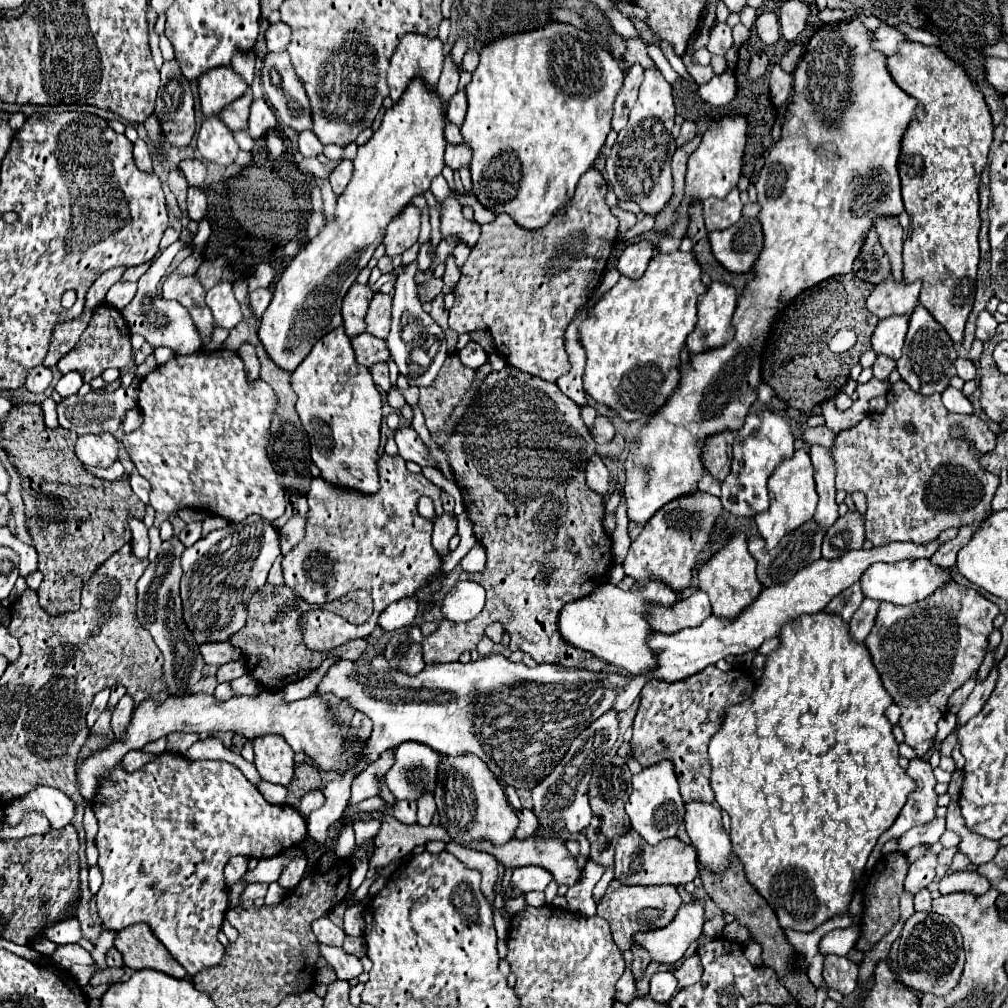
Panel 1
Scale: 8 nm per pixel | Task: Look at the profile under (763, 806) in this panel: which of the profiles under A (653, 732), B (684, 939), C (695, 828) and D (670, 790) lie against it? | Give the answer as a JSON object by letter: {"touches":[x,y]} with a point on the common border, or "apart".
{"A":{"touches":[713,735]},"B":"apart","C":{"touches":[730,842]},"D":"apart"}

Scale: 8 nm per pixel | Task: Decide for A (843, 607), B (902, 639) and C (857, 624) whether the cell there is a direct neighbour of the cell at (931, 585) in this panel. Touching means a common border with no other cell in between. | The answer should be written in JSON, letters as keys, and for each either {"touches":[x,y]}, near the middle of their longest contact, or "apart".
{"A":{"touches":[861,589]},"B":{"touches":[918,600]},"C":{"touches":[873,599]}}

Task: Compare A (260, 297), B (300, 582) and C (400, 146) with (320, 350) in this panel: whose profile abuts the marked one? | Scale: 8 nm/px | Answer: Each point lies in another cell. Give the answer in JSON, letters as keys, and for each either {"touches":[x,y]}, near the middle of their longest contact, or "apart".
{"A":"apart","B":{"touches":[353,489]},"C":{"touches":[313,346]}}

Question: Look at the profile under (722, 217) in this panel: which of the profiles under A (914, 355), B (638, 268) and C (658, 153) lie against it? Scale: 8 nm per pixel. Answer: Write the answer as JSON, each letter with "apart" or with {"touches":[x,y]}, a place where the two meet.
{"A":"apart","B":"apart","C":"apart"}

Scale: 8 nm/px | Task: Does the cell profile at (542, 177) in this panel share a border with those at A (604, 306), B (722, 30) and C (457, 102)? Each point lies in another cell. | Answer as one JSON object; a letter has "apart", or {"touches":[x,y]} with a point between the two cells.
{"A":"apart","B":"apart","C":{"touches":[466,107]}}

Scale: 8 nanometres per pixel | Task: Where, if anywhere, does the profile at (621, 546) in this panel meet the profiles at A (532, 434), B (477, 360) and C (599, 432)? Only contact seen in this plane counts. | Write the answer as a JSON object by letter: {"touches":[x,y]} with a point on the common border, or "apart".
{"A":{"touches":[611,548]},"B":"apart","C":"apart"}

